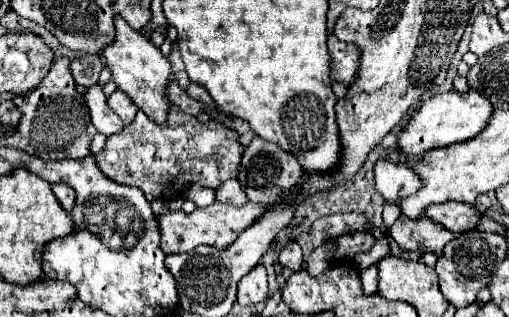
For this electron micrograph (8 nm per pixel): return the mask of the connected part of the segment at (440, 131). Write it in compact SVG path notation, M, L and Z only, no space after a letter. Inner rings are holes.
M455 89L449 93L439 93L425 101L423 107L411 117L409 125L399 135L399 147L405 153L421 155L437 147L447 147L465 139L473 139L485 129L485 123L489 123L491 113L493 105L489 103L489 99L485 99L481 93L473 89L469 89L467 93L459 93Z

